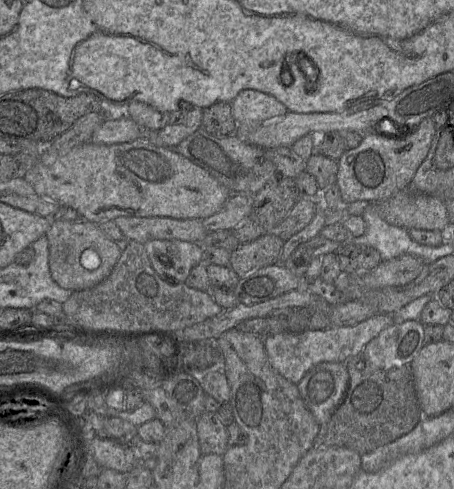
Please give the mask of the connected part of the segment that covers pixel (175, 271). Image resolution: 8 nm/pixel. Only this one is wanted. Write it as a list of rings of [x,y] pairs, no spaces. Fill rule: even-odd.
[[[149,240],[145,249],[156,273],[165,281],[185,283],[191,269],[203,262],[204,249],[183,240]]]

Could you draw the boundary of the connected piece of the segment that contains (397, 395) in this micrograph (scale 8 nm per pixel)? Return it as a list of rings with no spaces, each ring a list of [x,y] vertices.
[[[362,354],[348,359],[349,386],[344,399],[315,438],[314,447],[345,447],[364,455],[410,433],[424,416],[409,367],[389,370],[368,363]]]

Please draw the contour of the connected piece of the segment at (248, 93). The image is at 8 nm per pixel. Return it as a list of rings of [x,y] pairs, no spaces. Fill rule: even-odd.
[[[244,89],[231,102],[237,126],[253,128],[263,122],[284,116],[288,109],[274,96],[254,89]]]

